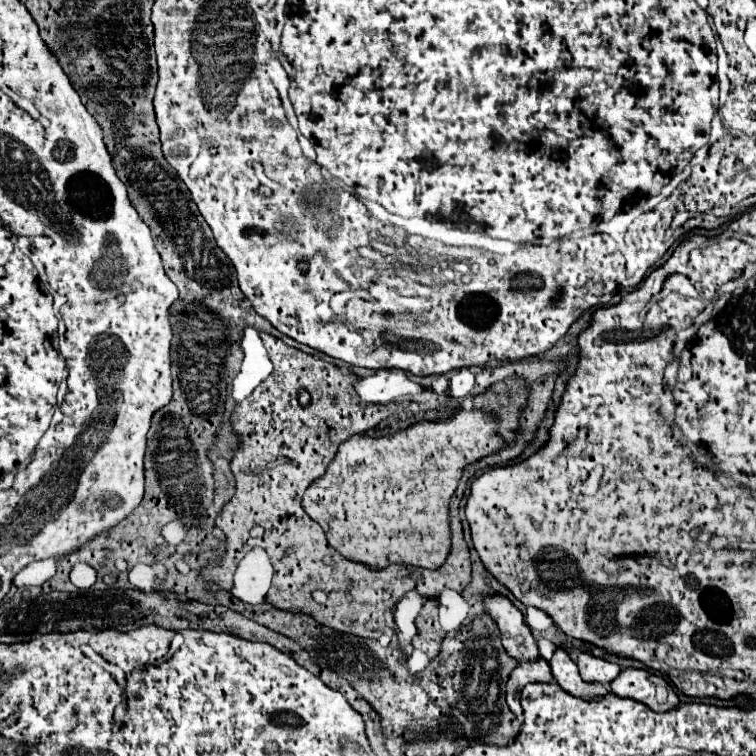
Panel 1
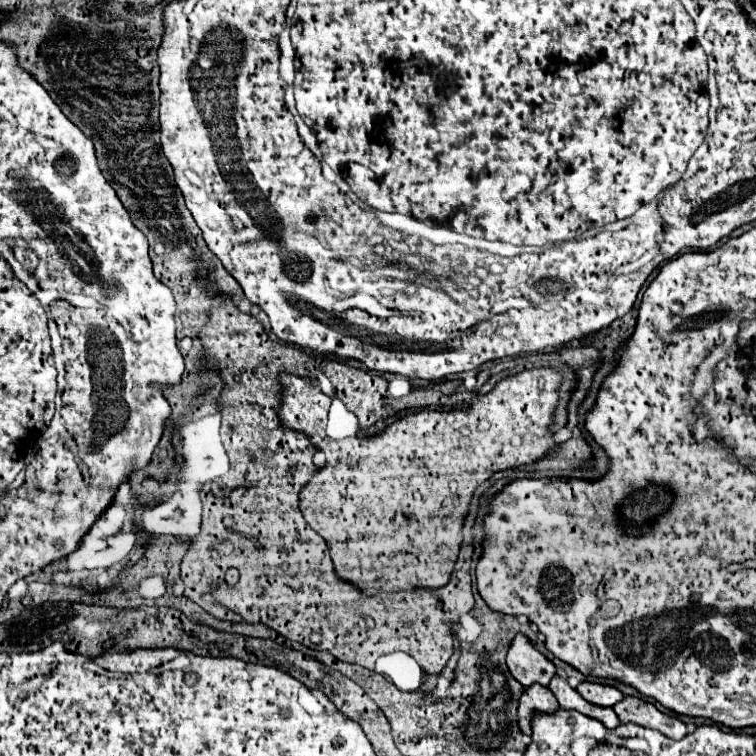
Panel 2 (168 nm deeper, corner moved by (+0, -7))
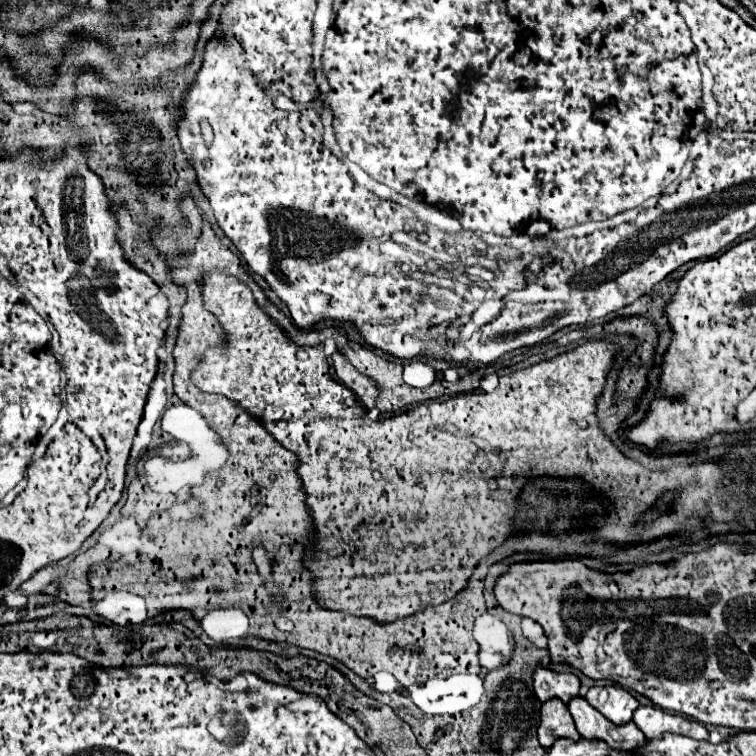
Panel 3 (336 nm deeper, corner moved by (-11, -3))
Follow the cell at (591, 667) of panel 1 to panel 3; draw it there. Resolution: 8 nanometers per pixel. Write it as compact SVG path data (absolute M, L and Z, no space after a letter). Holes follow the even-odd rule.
M618 685L590 687L586 701L616 725L628 723L632 719L632 711L638 707L638 701Z

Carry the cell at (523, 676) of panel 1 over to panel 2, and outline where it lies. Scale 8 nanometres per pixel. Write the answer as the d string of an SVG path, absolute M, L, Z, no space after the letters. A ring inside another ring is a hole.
M531 685L519 699L519 729L531 735L531 719L535 713L557 713L559 703L555 695L543 685Z

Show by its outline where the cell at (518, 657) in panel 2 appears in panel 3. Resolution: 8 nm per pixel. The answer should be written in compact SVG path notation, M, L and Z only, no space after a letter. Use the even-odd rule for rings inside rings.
M542 665L534 669L532 679L534 679L534 691L542 703L552 697L558 697L564 703L568 703L568 699L572 699L572 695L578 695L580 689L580 681L574 673L558 673Z

